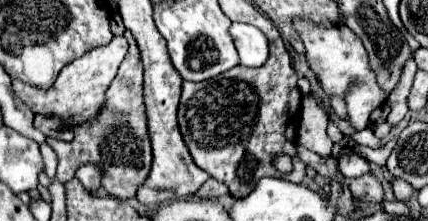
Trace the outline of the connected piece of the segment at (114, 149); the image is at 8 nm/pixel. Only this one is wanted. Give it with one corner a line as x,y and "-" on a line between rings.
126,29
123,36
129,45
128,53
117,71
117,77
107,89
107,101
93,121
87,121
87,125
79,125
73,129
75,139
71,141
71,153
67,161
59,161
57,179
61,183
67,183
75,175
79,165
89,161
99,163
103,165
103,189
115,199
129,201
137,195
143,179
147,179
153,163
153,153
147,135
147,117
143,105
143,65
139,59
139,49
129,30

